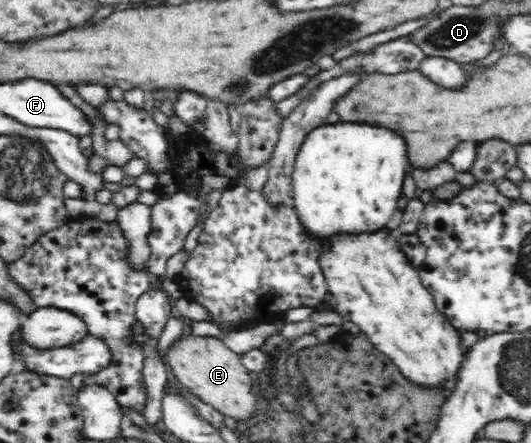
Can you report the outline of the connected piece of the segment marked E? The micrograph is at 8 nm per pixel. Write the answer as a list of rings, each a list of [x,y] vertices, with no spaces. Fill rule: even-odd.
[[[209,335],[180,337],[167,349],[166,357],[175,379],[223,416],[238,422],[253,417],[253,411],[257,411],[259,398],[254,395],[249,371],[242,364],[241,356],[234,353],[221,339]]]

